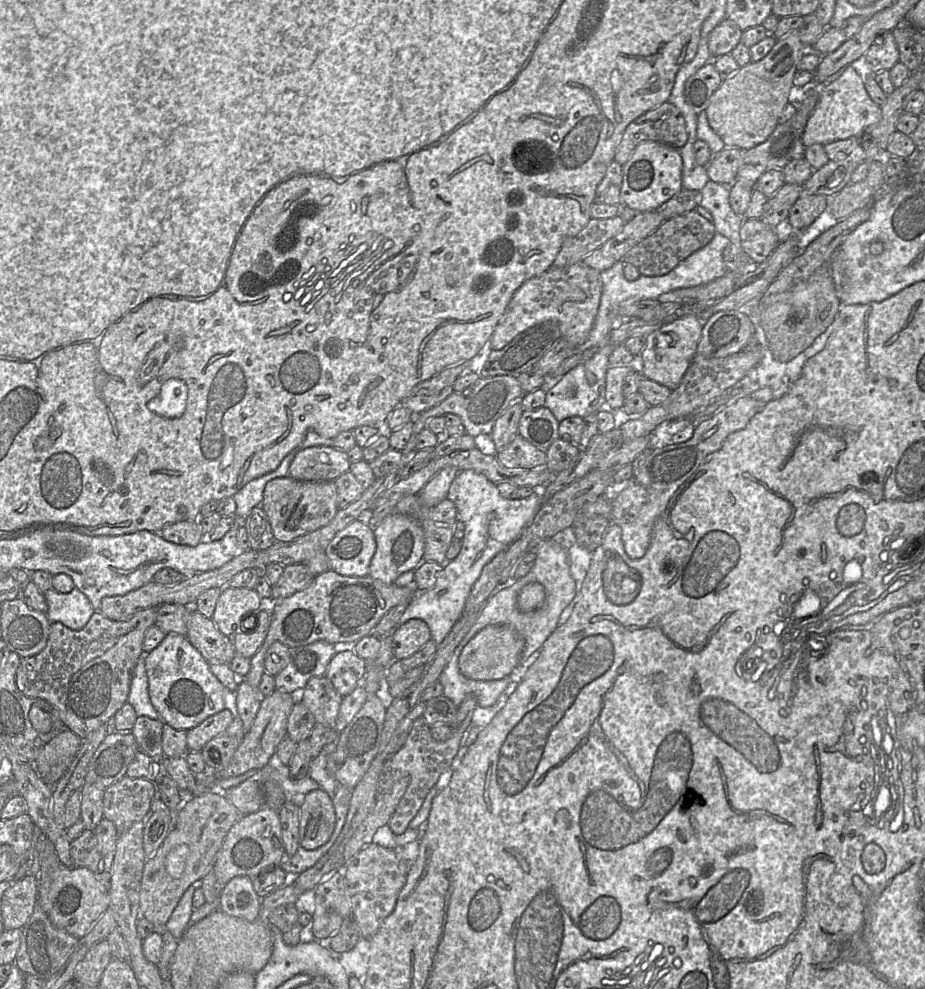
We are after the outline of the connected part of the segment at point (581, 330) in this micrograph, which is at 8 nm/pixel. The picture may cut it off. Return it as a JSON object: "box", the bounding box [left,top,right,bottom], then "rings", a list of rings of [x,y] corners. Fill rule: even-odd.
{"box":[490,262,602,350],"rings":[[[583,262],[566,267],[551,267],[526,281],[512,296],[490,340],[493,350],[499,350],[526,329],[545,321],[559,326],[562,339],[577,348],[583,344],[598,313],[602,296],[601,272]]]}

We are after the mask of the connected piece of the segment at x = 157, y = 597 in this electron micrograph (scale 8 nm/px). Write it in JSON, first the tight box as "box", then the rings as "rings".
{"box":[97,549,258,621],"rings":[[[249,549],[240,553],[220,568],[196,574],[191,578],[184,578],[181,582],[173,585],[162,585],[151,581],[125,595],[104,597],[101,600],[101,607],[97,612],[100,612],[103,616],[114,621],[126,621],[140,610],[150,607],[159,607],[162,604],[180,604],[194,607],[196,599],[204,591],[216,587],[223,589],[238,573],[246,569],[255,568],[255,561],[258,553],[258,551]]]}

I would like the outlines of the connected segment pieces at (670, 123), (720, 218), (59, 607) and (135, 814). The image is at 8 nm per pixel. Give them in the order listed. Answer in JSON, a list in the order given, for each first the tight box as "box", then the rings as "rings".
[{"box":[614,101,687,166],"rings":[[[667,101],[628,125],[616,149],[614,161],[623,166],[642,142],[660,142],[680,149],[687,140],[686,121],[681,111]]]},{"box":[699,180,745,246],"rings":[[[709,180],[699,192],[699,205],[706,208],[713,216],[716,232],[727,237],[732,245],[741,246],[737,233],[745,217],[736,214],[730,205],[729,186]]]},{"box":[44,589,95,630],"rings":[[[54,589],[44,593],[50,622],[60,622],[72,630],[81,630],[95,612],[89,599],[79,589],[60,593]]]},{"box":[103,775,155,834],"rings":[[[125,775],[105,790],[103,817],[112,821],[120,834],[149,814],[155,793],[154,781]]]}]

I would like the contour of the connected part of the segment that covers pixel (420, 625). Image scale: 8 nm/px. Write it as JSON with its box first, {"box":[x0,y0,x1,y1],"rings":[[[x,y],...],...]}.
{"box":[392,619,430,660],"rings":[[[410,619],[399,624],[392,632],[395,660],[405,659],[418,652],[430,639],[430,629],[421,619]]]}

